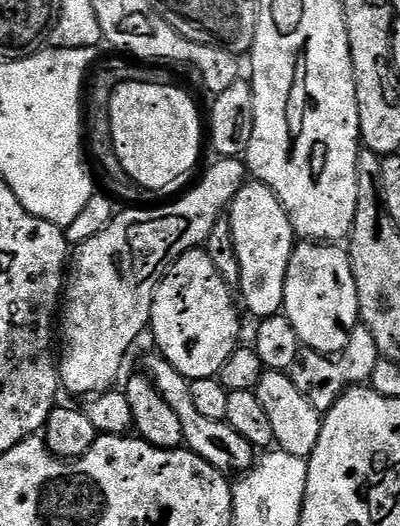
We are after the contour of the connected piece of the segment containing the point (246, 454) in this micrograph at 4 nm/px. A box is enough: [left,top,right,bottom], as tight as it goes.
[149,360,256,472]

